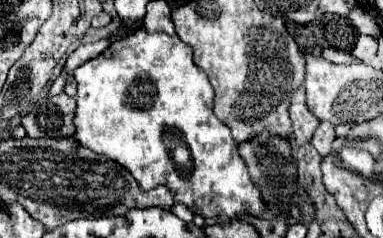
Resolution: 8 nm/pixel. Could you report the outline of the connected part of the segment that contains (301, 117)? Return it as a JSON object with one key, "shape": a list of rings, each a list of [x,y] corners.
{"shape":[[[300,87],[294,97],[292,97],[292,105],[290,105],[290,119],[294,123],[294,135],[296,135],[296,145],[306,145],[312,139],[312,133],[316,131],[316,127],[320,125],[320,121],[308,111],[306,101],[304,101],[304,89]]]}

